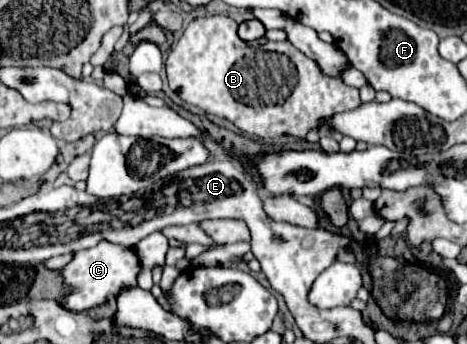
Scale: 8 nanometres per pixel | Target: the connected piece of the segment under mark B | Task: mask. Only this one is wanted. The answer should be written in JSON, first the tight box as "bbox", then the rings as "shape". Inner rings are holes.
{"bbox":[167,16,361,138],"shape":[[[203,16],[189,22],[183,36],[177,44],[173,44],[167,56],[167,78],[173,92],[179,94],[181,100],[201,108],[207,114],[215,114],[233,122],[239,130],[259,136],[259,138],[277,138],[281,134],[289,134],[295,138],[303,138],[321,118],[329,118],[329,114],[353,110],[361,104],[359,90],[345,86],[339,78],[323,76],[317,70],[317,64],[311,58],[305,58],[297,48],[285,42],[269,42],[265,38],[255,42],[245,42],[237,36],[237,22],[229,16]]]}

